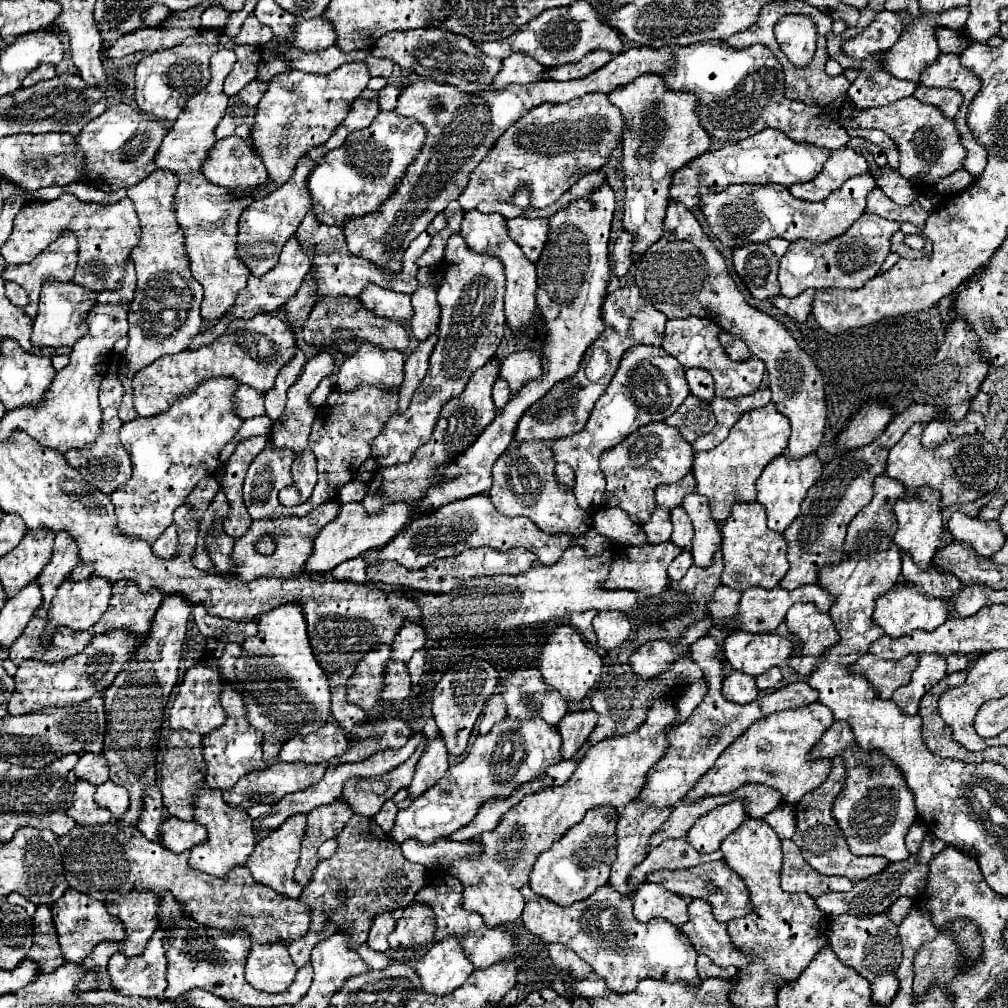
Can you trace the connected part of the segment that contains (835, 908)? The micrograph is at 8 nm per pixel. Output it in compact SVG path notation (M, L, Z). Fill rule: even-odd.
M929 833L923 839L923 845L921 845L921 851L919 851L917 857L911 855L905 861L889 863L881 873L877 873L873 877L867 877L863 881L857 881L851 891L847 891L847 893L833 893L831 891L831 893L825 893L825 895L817 897L815 903L829 917L835 917L835 915L841 915L841 913L849 913L849 915L857 915L857 917L869 917L869 915L877 915L877 913L887 913L889 905L893 905L893 901L897 901L897 897L913 897L913 899L917 899L917 897L923 895L925 885L927 885L927 875L929 875L929 863L943 849L945 849L945 843L937 841L937 837L933 837Z

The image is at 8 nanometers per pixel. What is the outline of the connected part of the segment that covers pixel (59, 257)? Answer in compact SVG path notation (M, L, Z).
M63 233L57 237L33 263L25 265L6 265L3 271L5 280L13 281L29 293L29 305L25 313L33 319L37 313L37 301L43 281L53 275L59 281L73 281L73 273L77 267L77 239L73 233Z

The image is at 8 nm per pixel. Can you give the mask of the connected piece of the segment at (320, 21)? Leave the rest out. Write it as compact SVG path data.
M315 17L311 21L305 19L297 19L295 25L295 41L283 41L289 45L295 45L303 51L323 51L331 45L335 45L335 31L333 25L329 21L325 21L323 17Z

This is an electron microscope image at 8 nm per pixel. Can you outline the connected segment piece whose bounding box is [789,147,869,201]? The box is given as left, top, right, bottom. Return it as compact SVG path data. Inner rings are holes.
M841 147L833 151L833 155L827 159L823 171L807 183L791 185L789 191L793 197L803 199L803 201L823 201L827 199L833 191L837 191L847 179L869 173L869 165L863 155L857 155L849 147Z

